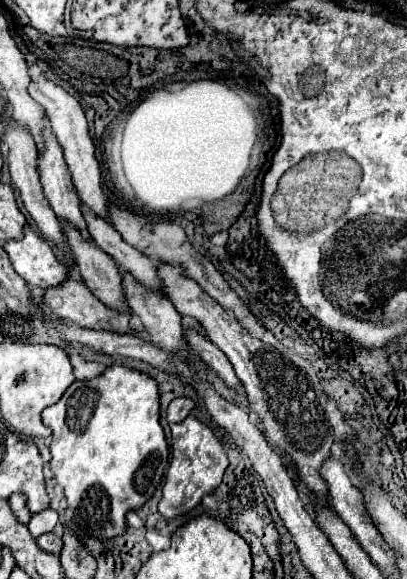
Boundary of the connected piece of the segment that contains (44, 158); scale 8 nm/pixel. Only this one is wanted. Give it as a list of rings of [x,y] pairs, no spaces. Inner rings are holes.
[[[50,127],[44,129],[44,139],[46,139],[46,151],[44,155],[38,157],[38,167],[40,167],[40,181],[50,201],[50,207],[58,219],[76,227],[86,241],[92,241],[88,225],[80,211],[82,203],[76,195],[76,189],[72,187],[68,167],[64,167],[64,157],[60,155],[60,145],[56,143],[56,137],[52,135]]]

